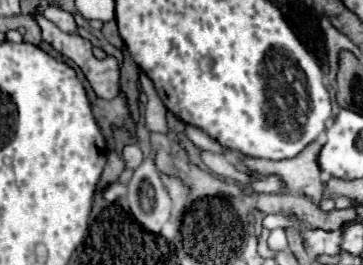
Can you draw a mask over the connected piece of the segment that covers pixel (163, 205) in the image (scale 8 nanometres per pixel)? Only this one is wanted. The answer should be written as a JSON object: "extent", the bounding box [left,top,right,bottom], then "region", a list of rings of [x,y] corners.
{"extent":[128,152,170,232],"region":[[[152,152],[136,170],[128,182],[128,204],[134,218],[150,232],[160,232],[160,228],[170,218],[170,196],[162,186],[160,174],[156,170],[156,152]]]}

